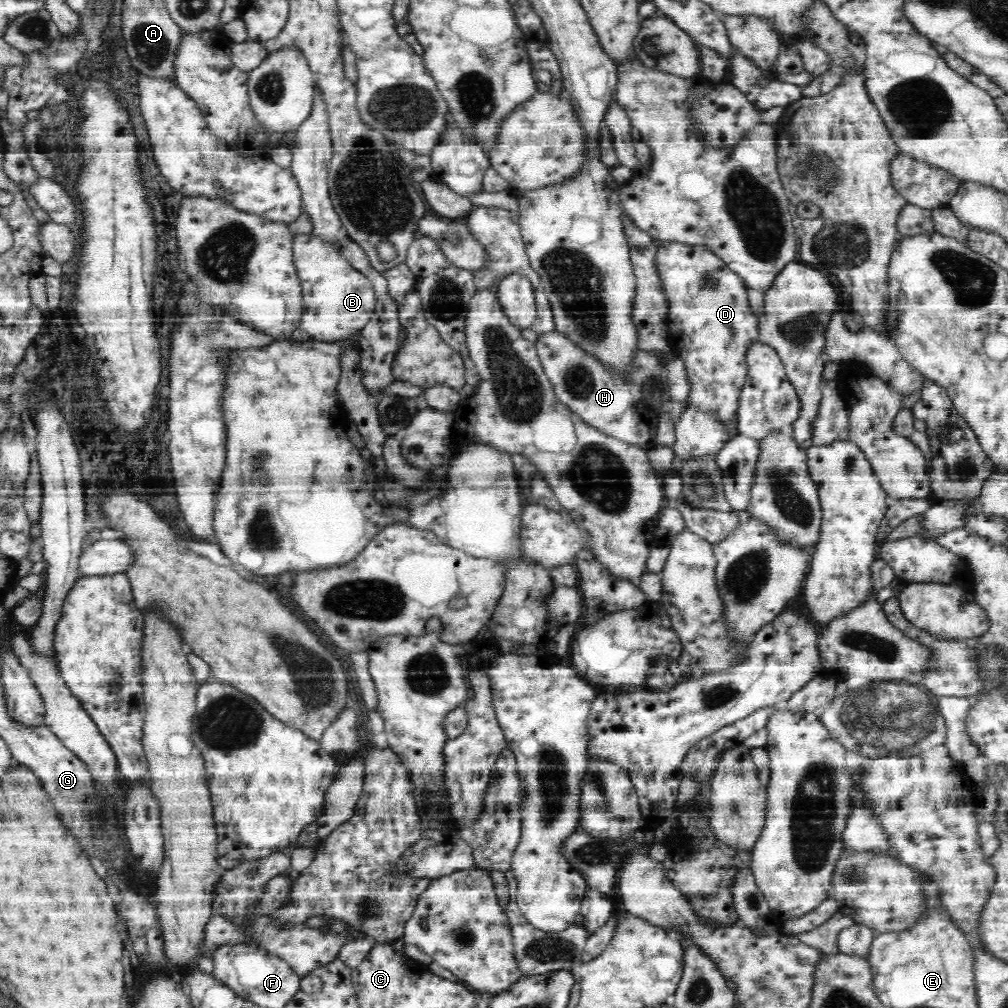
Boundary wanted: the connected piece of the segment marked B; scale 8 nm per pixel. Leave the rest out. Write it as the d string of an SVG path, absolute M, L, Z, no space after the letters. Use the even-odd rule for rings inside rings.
M292 232L292 260L294 263L294 267L296 270L297 278L299 279L301 289L302 289L302 307L303 314L301 316L301 326L306 333L310 334L311 338L318 340L319 342L328 342L335 343L339 339L350 337L351 335L358 334L366 323L374 316L375 313L375 305L377 299L375 298L374 288L372 285L372 281L368 279L362 272L354 269L350 261L340 252L340 249L333 243L328 242L325 236L320 236L318 234L314 234L311 232Z

